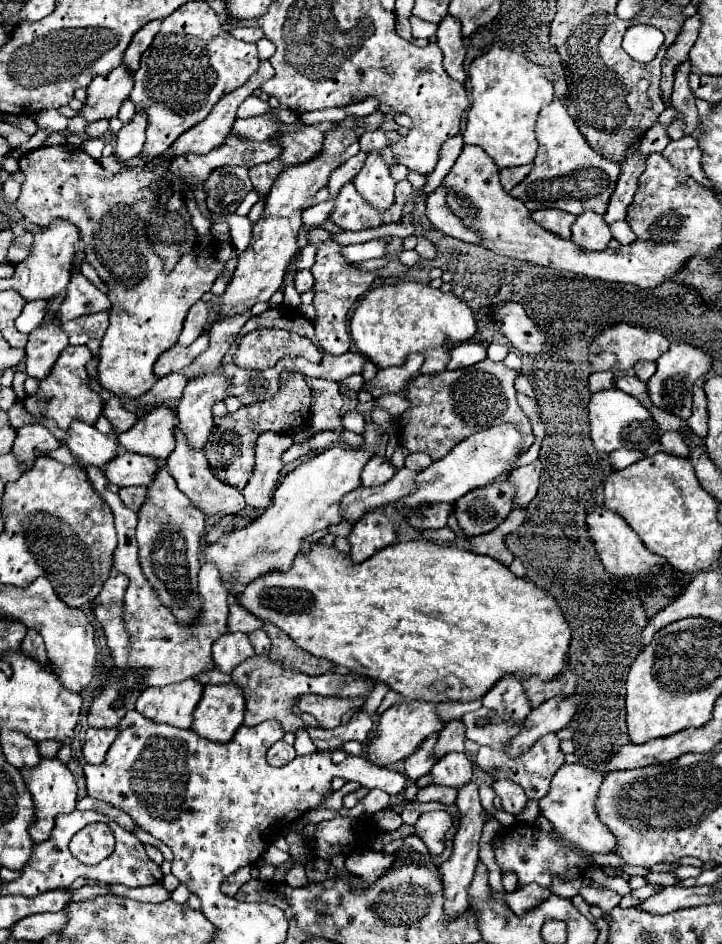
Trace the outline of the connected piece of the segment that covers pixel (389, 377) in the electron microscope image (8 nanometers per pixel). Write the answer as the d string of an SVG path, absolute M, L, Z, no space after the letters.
M412 353L406 357L404 365L378 369L376 377L370 383L364 383L364 391L370 391L374 399L388 395L388 393L400 393L404 389L404 385L420 373L422 363L424 363L424 355Z

